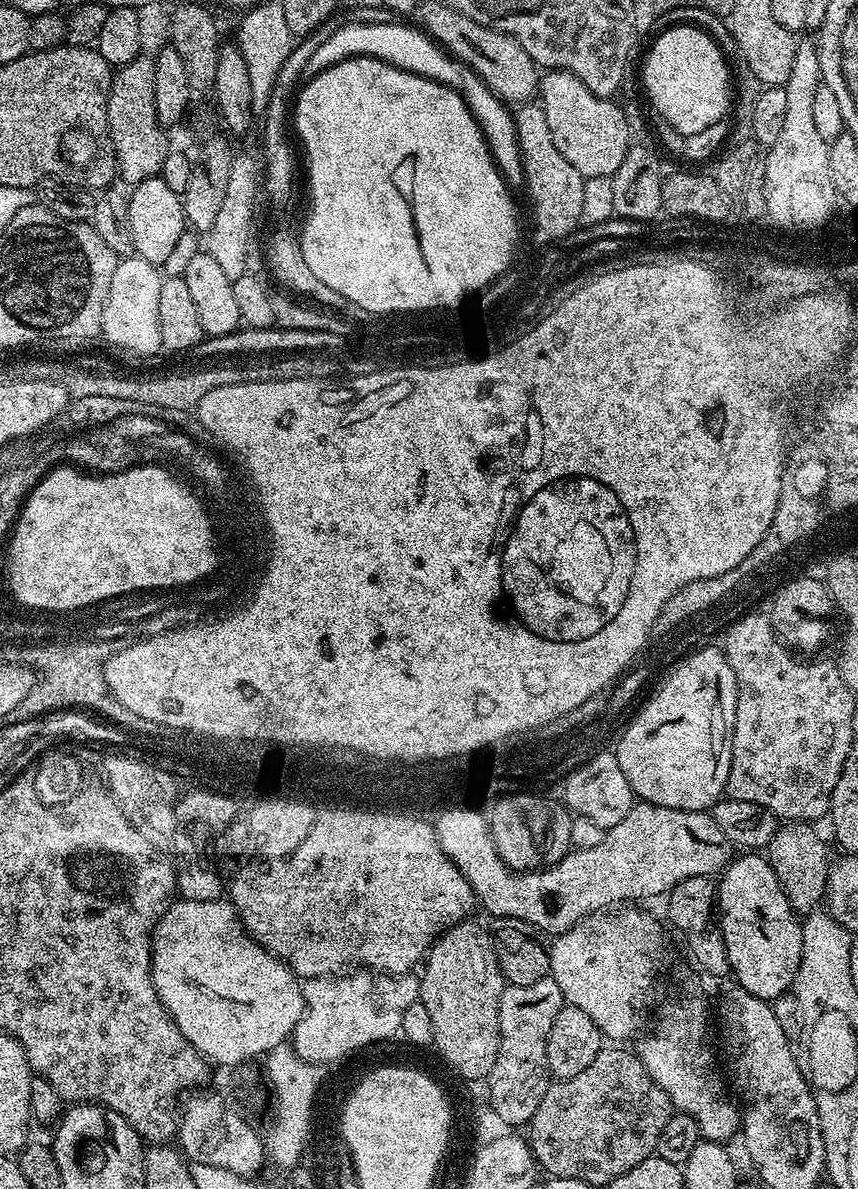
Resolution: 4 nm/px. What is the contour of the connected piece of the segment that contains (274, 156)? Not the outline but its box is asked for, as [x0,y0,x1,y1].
[261,15,343,225]

